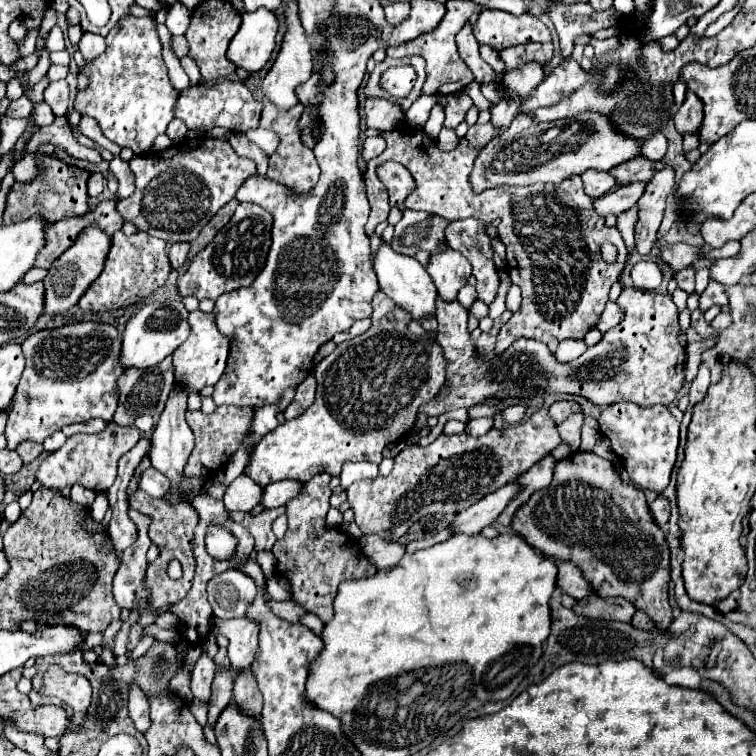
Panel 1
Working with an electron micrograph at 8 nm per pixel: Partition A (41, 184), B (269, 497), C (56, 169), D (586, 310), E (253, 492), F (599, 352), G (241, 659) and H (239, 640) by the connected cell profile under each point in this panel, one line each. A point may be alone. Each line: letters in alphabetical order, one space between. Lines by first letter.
A C
B
D
E
F
G H

